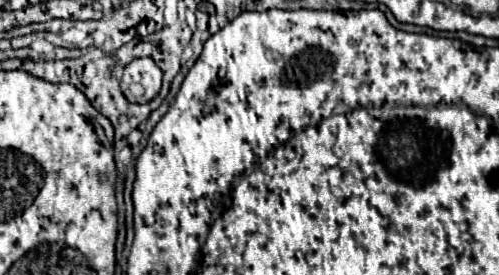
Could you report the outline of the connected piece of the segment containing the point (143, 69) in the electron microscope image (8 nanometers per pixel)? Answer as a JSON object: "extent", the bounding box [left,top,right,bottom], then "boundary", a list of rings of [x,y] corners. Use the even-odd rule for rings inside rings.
{"extent":[121,59,161,103],"boundary":[[[133,59],[129,67],[125,67],[121,77],[121,91],[133,103],[149,103],[161,89],[161,69],[153,63],[153,59]],[[131,83],[139,83],[143,87],[143,97],[135,97],[129,91]]]}

